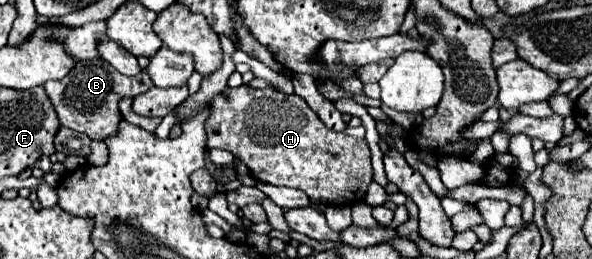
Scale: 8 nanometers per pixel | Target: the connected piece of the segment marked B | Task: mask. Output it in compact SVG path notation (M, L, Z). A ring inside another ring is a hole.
M104 59L78 61L74 65L74 71L70 71L64 79L48 81L44 85L46 95L54 103L54 111L58 111L60 125L86 133L90 139L98 139L98 141L102 141L102 139L114 135L114 131L118 131L118 121L122 119L120 111L118 111L118 101L124 95L136 97L150 87L152 87L152 81L146 71L142 71L136 77L126 77L126 75L114 71L114 67L110 67L110 63L106 63Z

